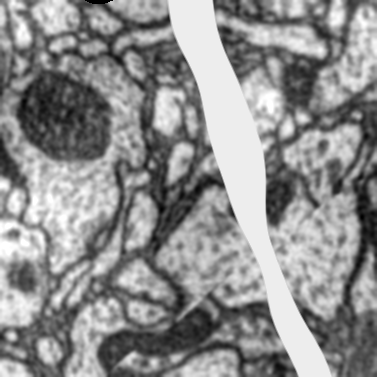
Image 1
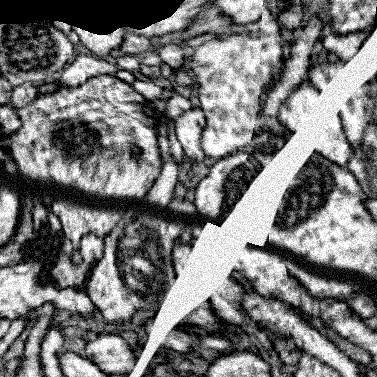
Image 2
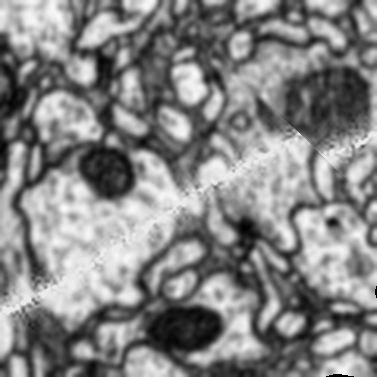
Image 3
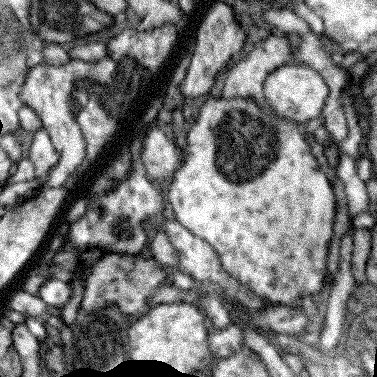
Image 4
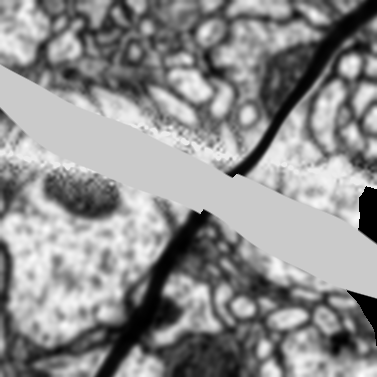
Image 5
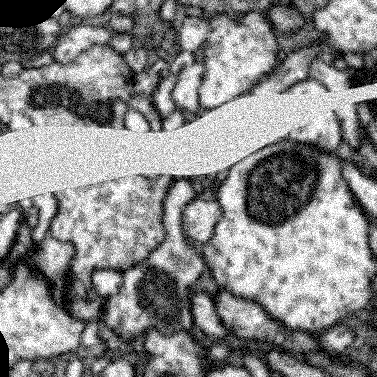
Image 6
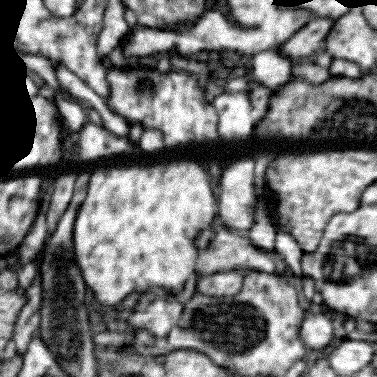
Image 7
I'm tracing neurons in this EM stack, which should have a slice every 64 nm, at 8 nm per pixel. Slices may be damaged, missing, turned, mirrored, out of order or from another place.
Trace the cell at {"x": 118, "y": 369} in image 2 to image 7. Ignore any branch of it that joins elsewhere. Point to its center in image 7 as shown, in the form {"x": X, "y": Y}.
{"x": 317, "y": 331}

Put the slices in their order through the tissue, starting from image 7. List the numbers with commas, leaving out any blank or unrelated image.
7, 1, 3, 5, 4, 6, 2

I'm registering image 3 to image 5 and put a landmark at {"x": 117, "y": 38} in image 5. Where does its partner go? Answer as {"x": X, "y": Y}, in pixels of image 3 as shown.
{"x": 138, "y": 35}

